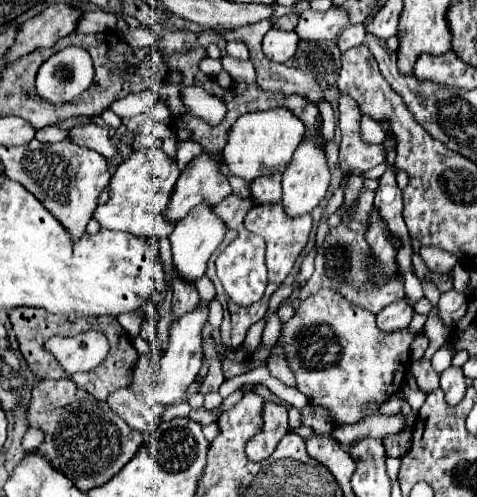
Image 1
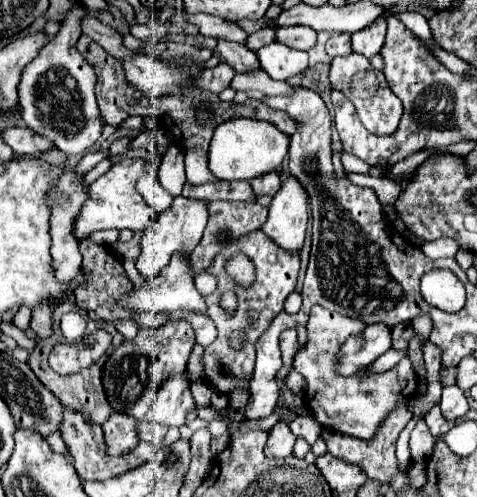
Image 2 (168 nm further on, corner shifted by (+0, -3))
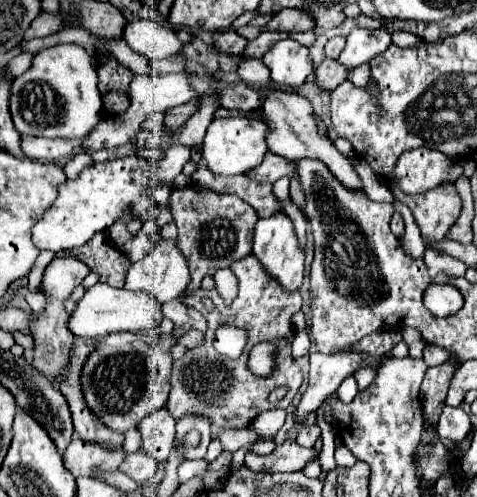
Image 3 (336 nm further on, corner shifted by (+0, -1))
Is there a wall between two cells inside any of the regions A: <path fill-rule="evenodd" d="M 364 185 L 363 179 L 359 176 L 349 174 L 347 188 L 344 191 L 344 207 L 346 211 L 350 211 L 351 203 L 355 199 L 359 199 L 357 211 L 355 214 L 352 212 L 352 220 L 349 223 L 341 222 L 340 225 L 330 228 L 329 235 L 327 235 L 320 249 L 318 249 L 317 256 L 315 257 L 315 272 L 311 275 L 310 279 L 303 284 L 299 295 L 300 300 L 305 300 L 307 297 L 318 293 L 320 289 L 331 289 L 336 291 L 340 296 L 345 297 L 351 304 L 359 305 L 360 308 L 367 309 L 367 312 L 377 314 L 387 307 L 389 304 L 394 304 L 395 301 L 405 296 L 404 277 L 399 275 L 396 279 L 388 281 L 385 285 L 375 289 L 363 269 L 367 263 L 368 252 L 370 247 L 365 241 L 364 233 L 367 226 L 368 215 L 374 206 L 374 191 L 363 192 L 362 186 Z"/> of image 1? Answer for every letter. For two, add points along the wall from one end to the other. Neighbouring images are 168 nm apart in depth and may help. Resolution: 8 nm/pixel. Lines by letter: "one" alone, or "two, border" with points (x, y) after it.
A: one

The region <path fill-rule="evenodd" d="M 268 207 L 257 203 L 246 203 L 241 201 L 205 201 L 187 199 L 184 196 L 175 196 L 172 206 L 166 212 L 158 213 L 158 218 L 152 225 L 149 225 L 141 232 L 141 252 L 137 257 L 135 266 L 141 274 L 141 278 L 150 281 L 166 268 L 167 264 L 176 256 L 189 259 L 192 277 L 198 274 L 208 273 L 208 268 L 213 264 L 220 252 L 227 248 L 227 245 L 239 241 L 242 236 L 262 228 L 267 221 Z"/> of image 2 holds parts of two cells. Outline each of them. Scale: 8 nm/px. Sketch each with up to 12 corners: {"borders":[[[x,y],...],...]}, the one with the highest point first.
{"borders":[[[175,196],[141,232],[135,262],[157,277],[201,241],[207,201]],[[207,201],[201,241],[188,257],[192,277],[227,245],[262,228],[267,206]]]}

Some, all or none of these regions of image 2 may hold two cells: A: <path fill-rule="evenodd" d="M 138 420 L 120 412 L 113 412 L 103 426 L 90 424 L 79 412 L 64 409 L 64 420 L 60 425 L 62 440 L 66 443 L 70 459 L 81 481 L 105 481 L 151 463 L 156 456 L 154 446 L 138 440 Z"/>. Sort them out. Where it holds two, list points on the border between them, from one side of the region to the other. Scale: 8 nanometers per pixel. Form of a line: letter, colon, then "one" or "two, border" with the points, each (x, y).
A: two, border (102, 426), (102, 440), (105, 449), (111, 455), (116, 456), (127, 453), (140, 443)

